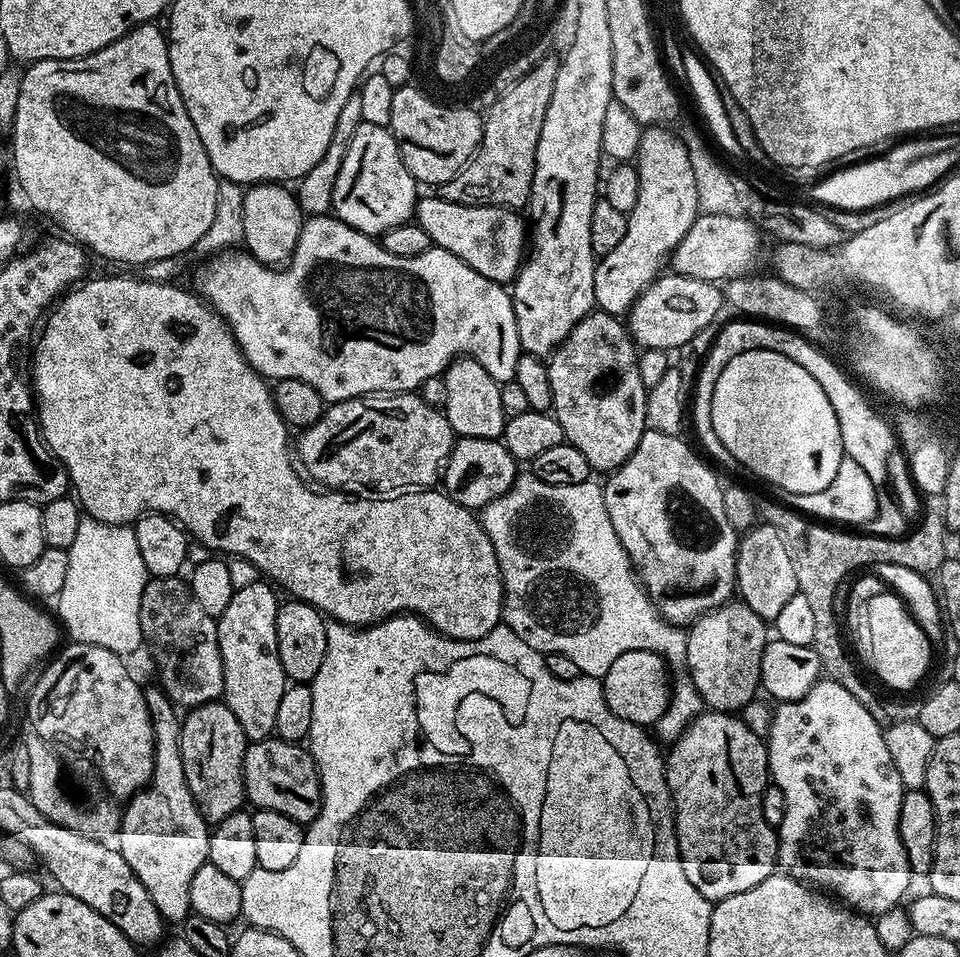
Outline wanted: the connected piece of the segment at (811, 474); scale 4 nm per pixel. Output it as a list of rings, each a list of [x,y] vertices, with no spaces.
[[[750,349],[748,353],[738,354],[734,358],[730,358],[726,370],[722,370],[722,374],[718,374],[718,382],[714,386],[712,421],[714,422],[714,434],[718,434],[722,446],[726,446],[726,450],[730,450],[730,454],[735,458],[737,465],[743,466],[745,464],[754,475],[761,476],[762,479],[769,480],[772,484],[777,484],[781,493],[814,494],[820,490],[826,490],[830,482],[834,481],[838,466],[845,458],[844,443],[838,426],[838,414],[834,414],[832,401],[830,398],[826,398],[826,393],[822,391],[822,386],[818,386],[817,380],[807,370],[802,370],[802,366],[792,360],[785,351],[775,353],[771,349]]]

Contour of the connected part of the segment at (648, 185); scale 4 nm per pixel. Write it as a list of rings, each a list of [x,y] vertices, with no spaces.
[[[652,126],[641,131],[640,145],[634,157],[638,174],[638,198],[634,210],[628,213],[626,238],[622,238],[622,242],[618,242],[618,246],[614,246],[610,254],[601,256],[596,261],[594,270],[596,308],[617,318],[628,313],[632,309],[632,303],[665,271],[666,261],[678,246],[678,242],[686,238],[686,230],[690,230],[700,212],[698,189],[695,186],[694,169],[690,164],[687,146],[676,132],[668,131],[672,130],[664,126]]]

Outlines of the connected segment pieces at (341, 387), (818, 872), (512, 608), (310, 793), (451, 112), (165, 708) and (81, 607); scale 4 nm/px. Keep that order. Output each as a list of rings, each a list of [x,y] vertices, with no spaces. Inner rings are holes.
[[[325,214],[323,216],[308,216],[305,219],[302,230],[298,234],[298,246],[294,246],[292,256],[284,267],[259,264],[244,250],[225,251],[223,254],[217,255],[212,262],[213,264],[205,272],[197,274],[195,291],[203,297],[213,312],[223,318],[249,366],[269,381],[310,382],[310,386],[314,386],[314,390],[318,390],[318,394],[326,402],[355,400],[361,396],[373,394],[416,392],[419,389],[419,384],[424,384],[427,380],[434,379],[435,376],[437,379],[453,360],[462,356],[468,356],[471,360],[478,361],[482,370],[486,370],[486,374],[490,374],[490,378],[494,378],[499,385],[516,378],[518,358],[522,353],[509,289],[503,284],[494,283],[490,278],[482,278],[482,274],[478,274],[478,270],[466,266],[466,262],[462,262],[462,258],[454,258],[454,254],[441,248],[433,246],[414,258],[394,258],[394,254],[381,248],[379,239],[354,230],[346,222],[336,219],[335,215]]]
[[[821,678],[816,681],[816,685],[802,698],[794,702],[780,702],[775,705],[772,712],[772,722],[766,733],[766,743],[768,745],[768,775],[771,783],[782,790],[786,798],[786,818],[782,818],[778,829],[778,843],[776,846],[776,859],[779,867],[787,875],[792,876],[798,881],[811,886],[816,890],[823,890],[831,894],[837,901],[843,902],[857,913],[869,918],[881,916],[886,910],[897,907],[901,903],[900,899],[908,892],[908,887],[914,881],[914,873],[908,859],[906,850],[902,846],[902,838],[898,834],[898,814],[902,806],[902,798],[906,791],[904,783],[900,781],[898,770],[894,766],[894,758],[886,746],[884,728],[872,715],[873,709],[862,706],[846,686],[838,686],[838,682]]]
[[[517,475],[515,482],[510,486],[510,490],[506,490],[506,494],[494,498],[494,502],[490,502],[479,513],[478,519],[494,546],[494,554],[498,558],[498,566],[502,574],[502,582],[504,583],[503,623],[507,624],[510,630],[514,630],[514,634],[518,634],[518,638],[522,638],[522,642],[526,642],[526,646],[530,646],[542,654],[550,652],[566,654],[566,658],[574,658],[581,674],[597,678],[603,678],[610,670],[613,662],[622,658],[622,654],[630,654],[630,650],[650,650],[654,654],[664,657],[669,669],[672,670],[685,667],[684,659],[686,658],[688,633],[683,627],[665,620],[650,602],[648,593],[644,591],[644,587],[640,585],[640,581],[636,578],[636,573],[622,542],[618,542],[618,534],[614,534],[610,514],[606,514],[604,489],[599,483],[595,484],[595,479],[590,478],[586,482],[578,482],[574,486],[550,486],[550,482],[542,482],[534,475]]]
[[[279,738],[249,743],[244,755],[244,794],[247,803],[253,804],[253,809],[265,808],[278,814],[286,814],[286,818],[298,821],[301,826],[311,824],[312,819],[320,812],[320,775],[311,752],[303,743],[291,744]]]
[[[413,86],[396,89],[390,109],[388,128],[400,148],[400,157],[410,174],[421,185],[439,186],[450,182],[464,169],[476,152],[484,133],[481,113],[472,108],[453,108],[448,104],[434,106],[428,94]]]
[[[159,686],[145,687],[144,697],[152,715],[154,770],[147,786],[131,797],[128,808],[126,804],[123,809],[118,847],[130,870],[138,874],[138,882],[146,886],[146,894],[150,894],[154,906],[158,906],[158,914],[166,922],[183,922],[192,912],[190,882],[200,867],[208,863],[210,825],[196,809],[186,782],[186,770],[182,770],[181,717],[177,709]]]
[[[81,518],[78,522],[78,535],[74,546],[67,548],[70,567],[66,570],[66,582],[54,607],[60,611],[59,623],[72,635],[77,644],[93,644],[116,652],[121,658],[128,658],[144,644],[144,635],[140,625],[140,607],[142,590],[150,579],[146,566],[142,562],[142,553],[138,550],[138,538],[135,527],[127,524],[107,524],[101,520]]]

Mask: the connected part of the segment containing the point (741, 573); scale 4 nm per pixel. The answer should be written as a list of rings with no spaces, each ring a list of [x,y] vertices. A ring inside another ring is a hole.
[[[760,522],[739,537],[736,545],[736,592],[754,614],[766,622],[776,621],[782,609],[797,599],[799,590],[786,542],[782,542],[782,534],[778,534],[774,526]]]

